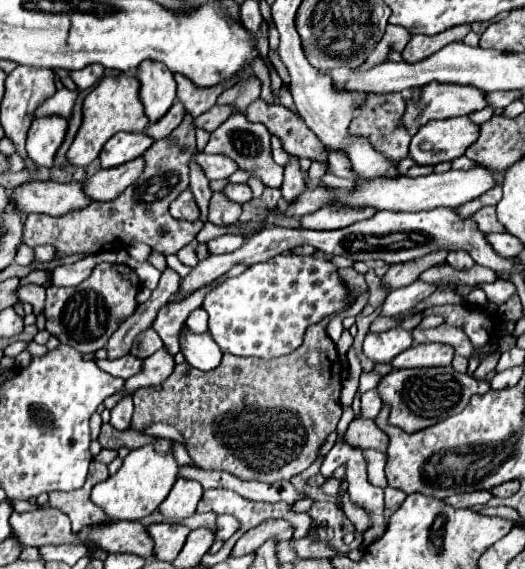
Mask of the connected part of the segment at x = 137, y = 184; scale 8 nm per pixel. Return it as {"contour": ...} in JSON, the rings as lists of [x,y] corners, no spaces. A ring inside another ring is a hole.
{"contour":[[[186,113],[184,120],[168,137],[152,143],[146,151],[144,173],[128,187],[118,199],[94,201],[82,211],[70,211],[70,215],[50,217],[42,213],[30,213],[24,221],[22,243],[28,247],[52,245],[56,249],[54,261],[68,255],[88,255],[102,251],[126,249],[132,243],[146,243],[156,247],[158,253],[170,255],[190,243],[204,227],[202,221],[174,219],[168,211],[170,203],[189,188],[189,162],[196,151],[194,118]]]}

